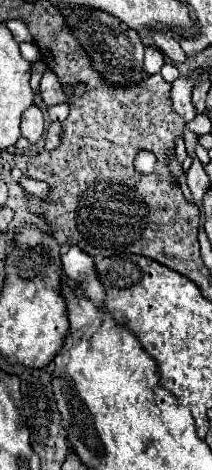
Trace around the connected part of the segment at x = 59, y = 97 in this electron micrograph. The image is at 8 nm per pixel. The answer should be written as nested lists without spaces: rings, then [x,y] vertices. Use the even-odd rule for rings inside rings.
[[[46,71],[42,75],[42,81],[40,81],[40,95],[44,99],[44,103],[50,107],[50,105],[58,105],[58,103],[68,103],[70,97],[62,91],[62,85],[60,85],[60,79],[52,73],[52,71]]]

